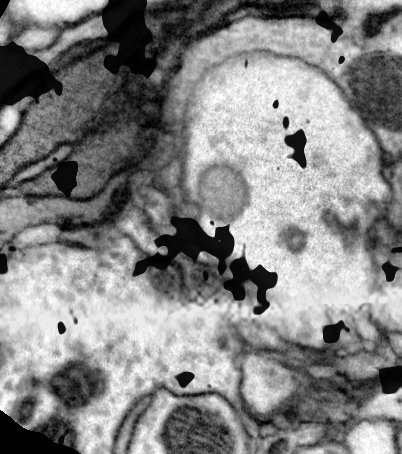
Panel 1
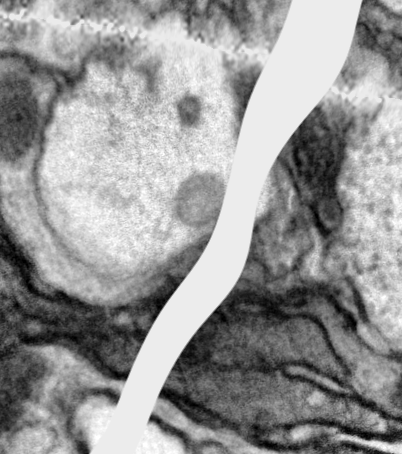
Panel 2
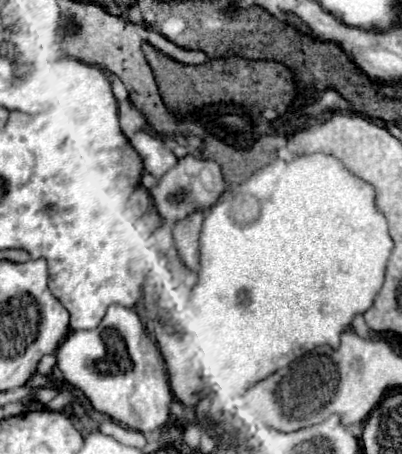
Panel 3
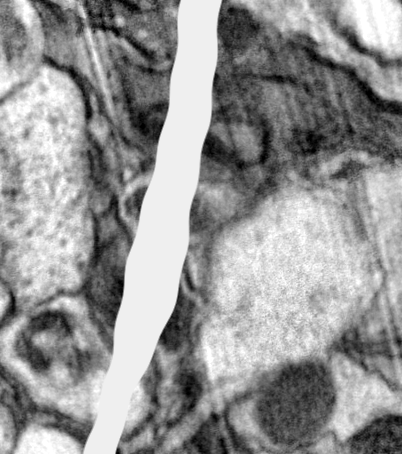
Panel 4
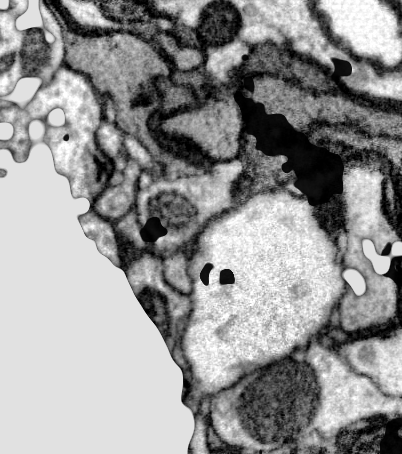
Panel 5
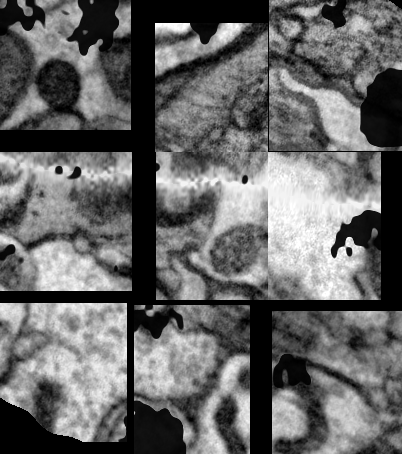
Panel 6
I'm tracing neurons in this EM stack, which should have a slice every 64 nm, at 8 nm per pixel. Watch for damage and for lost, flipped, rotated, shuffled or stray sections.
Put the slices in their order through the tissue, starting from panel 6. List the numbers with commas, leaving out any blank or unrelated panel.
6, 5, 4, 3, 2, 1

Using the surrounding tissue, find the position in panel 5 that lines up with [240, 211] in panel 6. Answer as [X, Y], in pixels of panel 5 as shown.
[207, 195]

